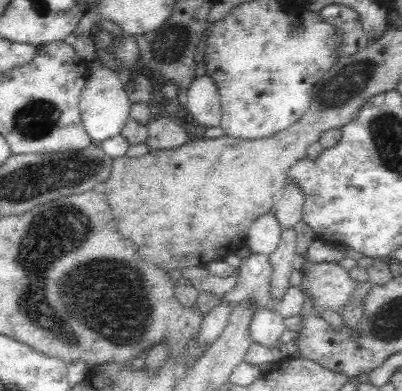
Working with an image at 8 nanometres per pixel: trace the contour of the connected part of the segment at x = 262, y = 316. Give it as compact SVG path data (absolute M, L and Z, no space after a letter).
M272 309L255 312L249 324L252 342L271 349L281 343L280 337L286 329L283 318Z

